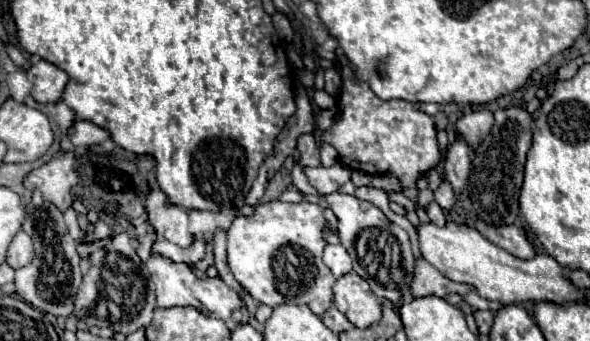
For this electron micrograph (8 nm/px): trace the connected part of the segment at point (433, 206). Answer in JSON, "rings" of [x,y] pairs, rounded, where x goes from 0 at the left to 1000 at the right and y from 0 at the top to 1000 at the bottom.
{"rings":[[[729,592],[729,598],[725,598],[722,628],[725,628],[725,639],[729,639],[736,657],[753,663],[753,651],[756,651],[756,639],[753,639],[753,616],[749,616],[739,592]]]}

